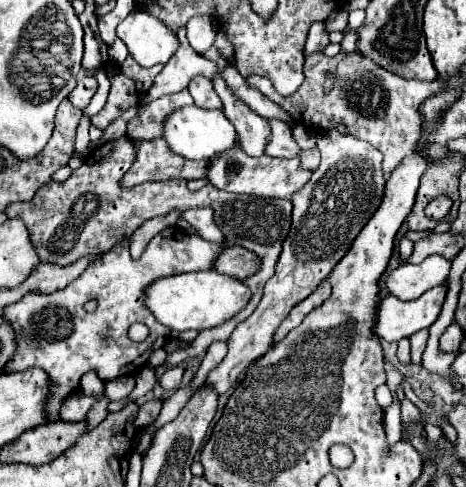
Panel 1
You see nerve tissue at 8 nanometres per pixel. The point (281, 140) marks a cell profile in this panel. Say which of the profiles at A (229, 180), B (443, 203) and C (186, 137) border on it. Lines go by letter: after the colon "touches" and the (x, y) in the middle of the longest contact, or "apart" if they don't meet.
A: touches (280, 157)
B: apart
C: apart

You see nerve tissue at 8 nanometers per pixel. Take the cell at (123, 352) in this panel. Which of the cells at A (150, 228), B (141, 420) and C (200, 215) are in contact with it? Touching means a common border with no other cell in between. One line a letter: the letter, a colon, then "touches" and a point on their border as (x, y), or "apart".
A: touches (147, 244)
B: apart
C: touches (209, 240)

